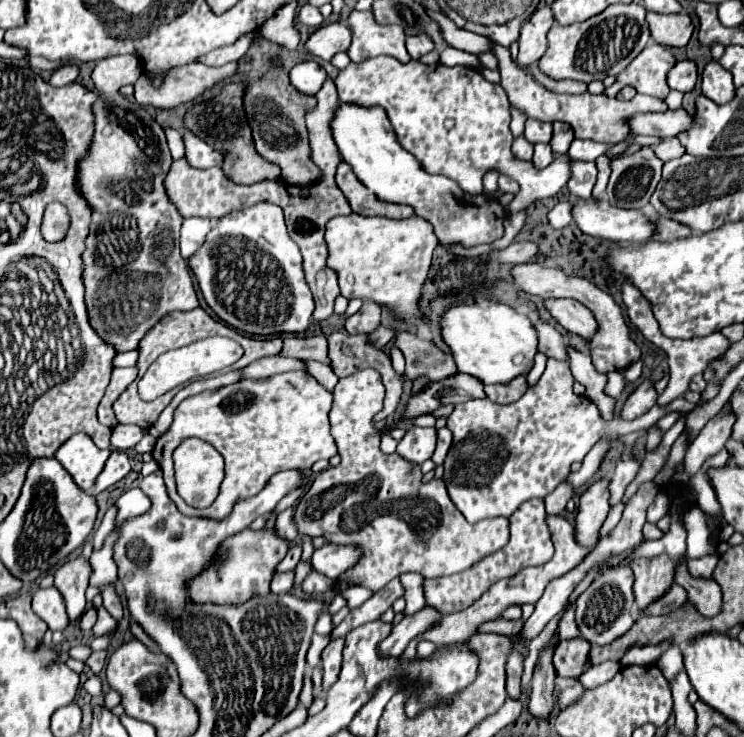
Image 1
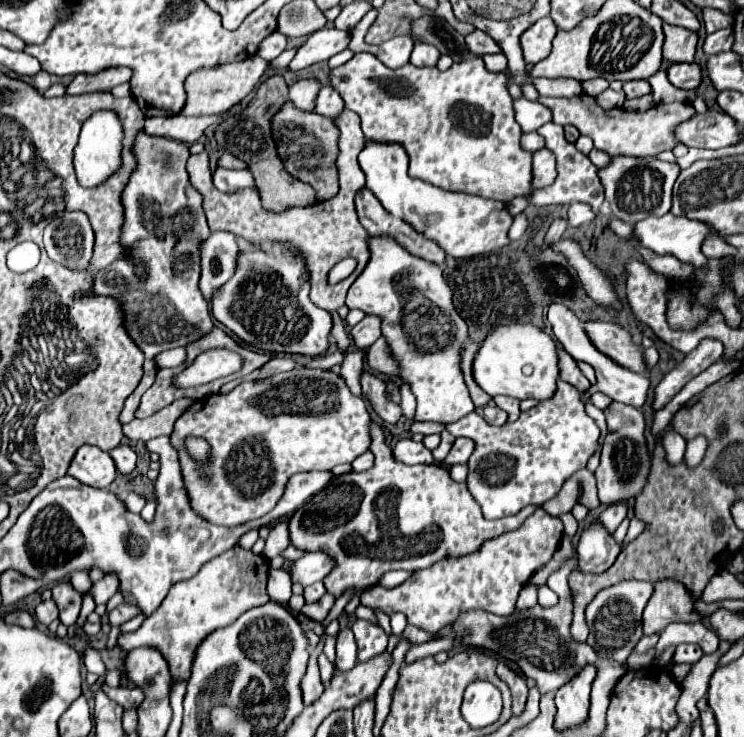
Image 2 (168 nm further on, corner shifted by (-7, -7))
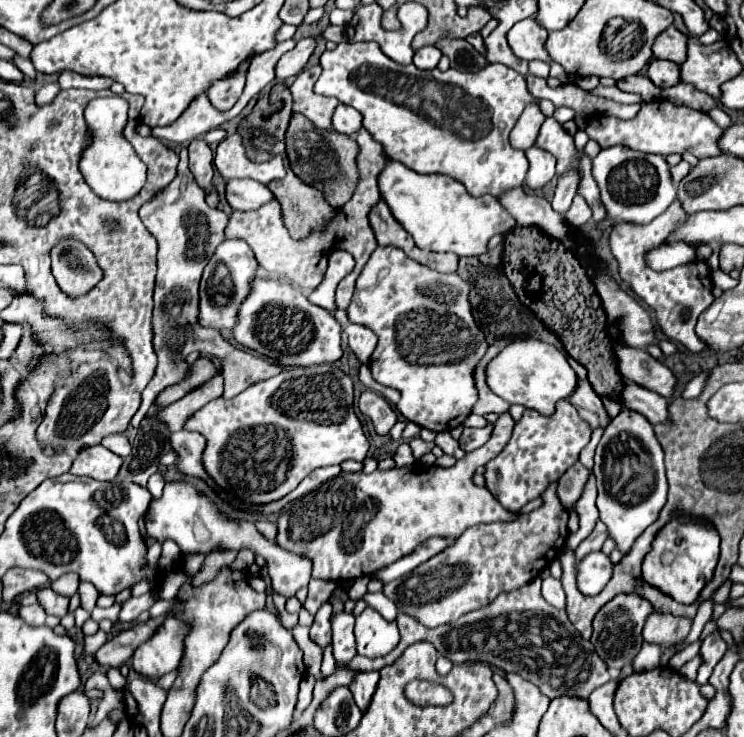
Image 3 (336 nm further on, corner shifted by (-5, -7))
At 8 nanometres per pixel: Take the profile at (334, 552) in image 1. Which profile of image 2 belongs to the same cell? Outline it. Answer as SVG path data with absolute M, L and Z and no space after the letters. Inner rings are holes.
M307 552L291 566L293 582L301 582L303 586L323 580L329 572L333 572L333 558L325 556L325 552Z

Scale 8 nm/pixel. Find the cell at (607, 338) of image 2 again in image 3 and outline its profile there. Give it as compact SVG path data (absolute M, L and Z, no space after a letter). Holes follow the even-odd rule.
M617 344L615 354L619 360L619 372L625 380L631 380L643 388L657 392L663 398L671 398L675 392L675 374L645 350L629 348L627 344Z

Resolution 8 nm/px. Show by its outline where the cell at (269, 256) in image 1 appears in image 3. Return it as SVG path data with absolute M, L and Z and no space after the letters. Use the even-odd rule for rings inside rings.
M263 278L253 280L253 290L241 304L239 322L233 328L233 336L245 348L281 362L281 366L317 366L337 362L343 356L341 324L329 310L311 304L297 288L289 284L277 284Z

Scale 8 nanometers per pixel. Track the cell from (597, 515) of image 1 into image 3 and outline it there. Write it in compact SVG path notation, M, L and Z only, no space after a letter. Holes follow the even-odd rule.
M603 552L589 554L577 568L577 588L585 596L599 594L611 578L611 562Z

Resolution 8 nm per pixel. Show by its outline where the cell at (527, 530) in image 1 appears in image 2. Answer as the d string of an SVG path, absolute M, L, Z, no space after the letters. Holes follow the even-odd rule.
M537 508L521 528L485 542L473 554L445 558L427 570L417 570L401 586L389 590L383 586L373 586L365 590L361 594L361 604L381 610L387 616L393 612L403 612L411 626L423 628L431 634L435 634L445 624L455 622L463 612L475 610L473 606L485 606L481 610L493 612L497 616L509 616L515 612L515 600L531 574L553 558L561 536L561 520L549 516L543 508Z

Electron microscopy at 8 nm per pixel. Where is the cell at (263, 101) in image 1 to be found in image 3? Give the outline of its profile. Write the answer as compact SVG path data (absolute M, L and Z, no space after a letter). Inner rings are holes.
M293 114L289 130L287 130L287 156L291 162L293 172L309 186L317 186L325 200L333 208L341 208L351 200L357 182L359 182L359 168L355 164L355 154L359 154L359 146L353 138L337 134L337 132L323 132L321 128L315 128L307 118Z

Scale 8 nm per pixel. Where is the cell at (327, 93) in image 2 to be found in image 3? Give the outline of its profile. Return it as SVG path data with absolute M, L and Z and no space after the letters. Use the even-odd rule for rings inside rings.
M339 104L333 114L333 128L339 134L355 136L355 132L359 132L359 128L363 128L363 116L359 116L359 112L355 112L355 108Z

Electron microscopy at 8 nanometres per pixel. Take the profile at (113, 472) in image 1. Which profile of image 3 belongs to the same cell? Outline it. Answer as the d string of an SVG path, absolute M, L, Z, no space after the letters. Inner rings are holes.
M109 434L109 436L105 436L105 438L101 440L101 444L103 444L105 448L109 448L111 452L123 456L123 458L131 452L131 444L129 444L129 440L127 440L123 434Z

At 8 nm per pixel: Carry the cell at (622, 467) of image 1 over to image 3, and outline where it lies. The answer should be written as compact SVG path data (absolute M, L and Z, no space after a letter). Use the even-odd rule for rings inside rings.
M597 522L595 530L575 548L575 566L583 560L583 556L587 556L591 552L599 552L605 538L607 538L607 526L603 522Z

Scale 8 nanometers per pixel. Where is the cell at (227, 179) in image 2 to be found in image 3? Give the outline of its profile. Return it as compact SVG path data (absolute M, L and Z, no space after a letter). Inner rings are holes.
M249 178L227 180L225 196L227 196L227 202L233 206L233 210L241 210L241 212L261 208L263 204L275 200L275 196L267 186Z

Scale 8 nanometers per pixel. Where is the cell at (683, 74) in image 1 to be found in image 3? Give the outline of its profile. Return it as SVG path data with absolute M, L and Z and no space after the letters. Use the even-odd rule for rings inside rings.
M651 60L647 76L657 88L671 88L679 82L679 68L669 60Z

